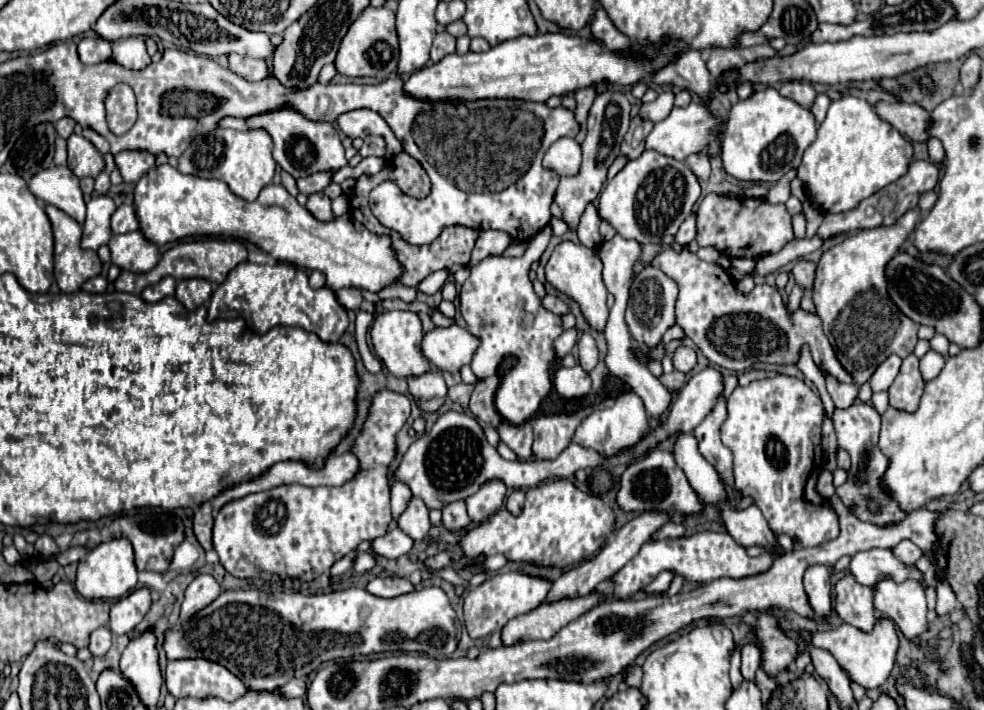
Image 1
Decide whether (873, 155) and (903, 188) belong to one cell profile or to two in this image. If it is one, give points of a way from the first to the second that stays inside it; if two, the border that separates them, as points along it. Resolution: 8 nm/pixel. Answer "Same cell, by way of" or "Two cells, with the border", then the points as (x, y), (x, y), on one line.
Two cells, with the border (850, 211), (856, 209), (870, 195), (874, 195), (880, 189), (887, 187), (890, 183), (895, 183), (900, 177), (907, 175), (910, 163), (915, 158)

